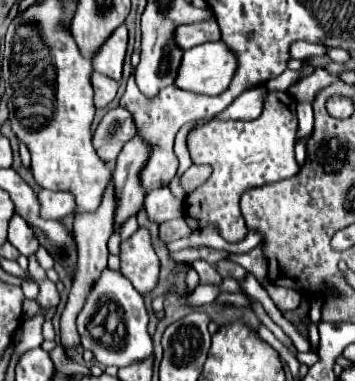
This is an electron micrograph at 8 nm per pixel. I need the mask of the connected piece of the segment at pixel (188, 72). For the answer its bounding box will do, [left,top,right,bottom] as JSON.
[177,42,237,94]

